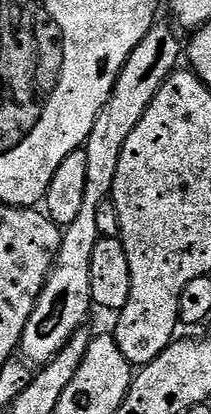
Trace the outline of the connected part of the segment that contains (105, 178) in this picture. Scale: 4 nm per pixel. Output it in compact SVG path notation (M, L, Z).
M153 24L151 31L143 35L139 47L131 51L83 146L87 155L87 188L83 194L83 208L79 210L75 223L64 226L53 269L35 303L35 311L31 311L31 319L27 319L27 327L23 327L19 353L34 366L40 367L59 355L71 335L75 335L75 331L86 324L89 309L94 308L91 295L91 255L95 251L95 243L102 237L98 226L99 203L110 200L115 171L119 171L119 155L123 155L123 143L127 143L131 131L139 127L139 119L143 119L147 107L151 107L151 99L155 99L159 87L163 87L165 80L180 66L177 64L180 61L182 64L183 61L183 41L177 38L178 30L172 24L161 24Z

